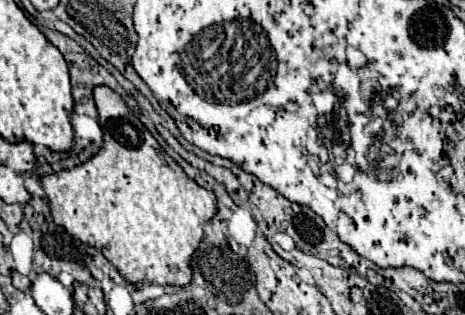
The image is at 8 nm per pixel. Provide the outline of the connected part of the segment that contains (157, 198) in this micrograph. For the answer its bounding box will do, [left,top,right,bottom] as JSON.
[41,86,217,286]

